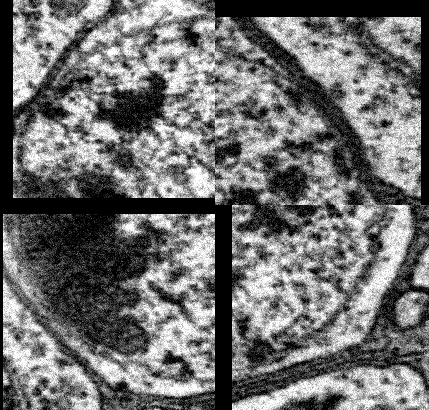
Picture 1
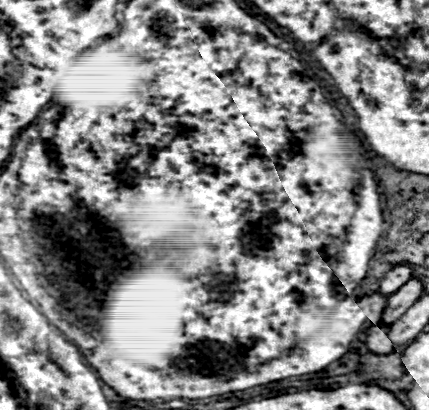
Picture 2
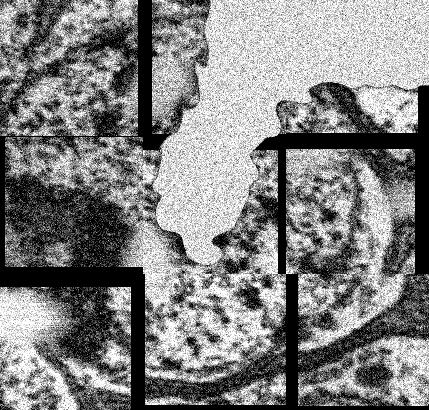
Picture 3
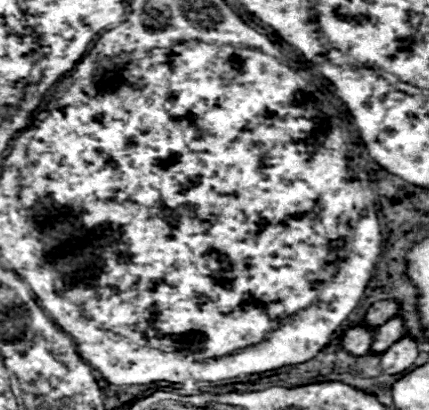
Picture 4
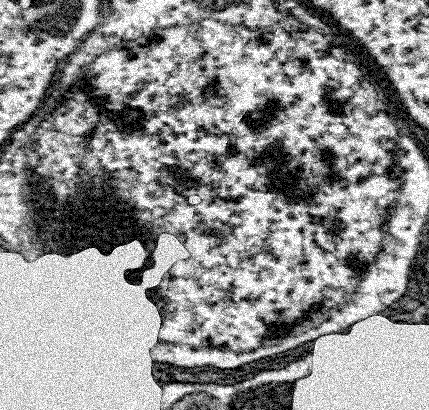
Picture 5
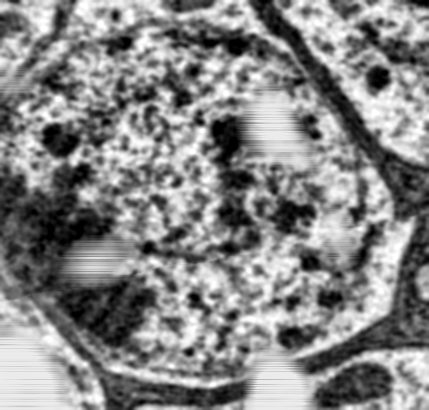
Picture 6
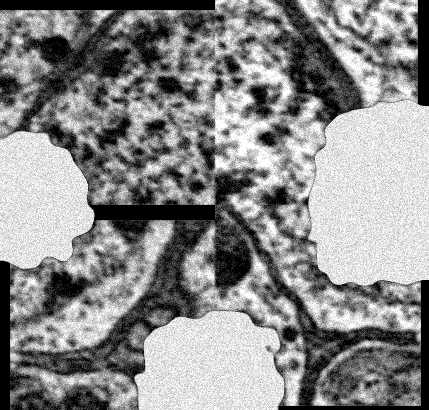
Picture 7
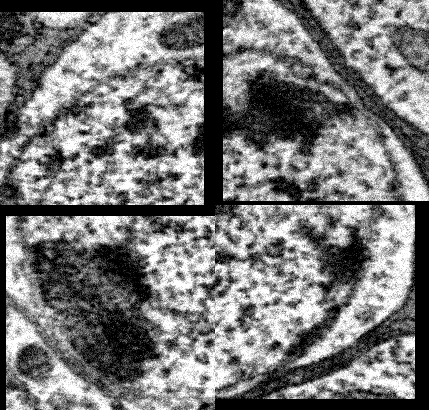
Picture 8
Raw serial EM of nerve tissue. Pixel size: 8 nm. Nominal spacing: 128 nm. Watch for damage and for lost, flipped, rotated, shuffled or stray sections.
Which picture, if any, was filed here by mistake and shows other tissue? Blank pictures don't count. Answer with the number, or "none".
none

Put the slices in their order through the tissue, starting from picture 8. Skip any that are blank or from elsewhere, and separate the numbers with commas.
8, 3, 6, 5, 1, 2, 4, 7

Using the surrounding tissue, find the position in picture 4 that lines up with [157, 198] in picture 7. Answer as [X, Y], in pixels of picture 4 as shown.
[146, 235]

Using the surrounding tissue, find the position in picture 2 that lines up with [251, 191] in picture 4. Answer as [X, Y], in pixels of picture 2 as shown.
[259, 203]

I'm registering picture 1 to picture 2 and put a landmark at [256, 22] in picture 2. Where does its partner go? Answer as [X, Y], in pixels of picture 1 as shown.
[255, 51]

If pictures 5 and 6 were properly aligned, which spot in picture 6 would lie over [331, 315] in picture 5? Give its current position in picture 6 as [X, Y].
[306, 341]

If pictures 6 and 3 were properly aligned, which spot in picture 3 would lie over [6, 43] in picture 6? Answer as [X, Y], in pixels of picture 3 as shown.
[11, 41]

